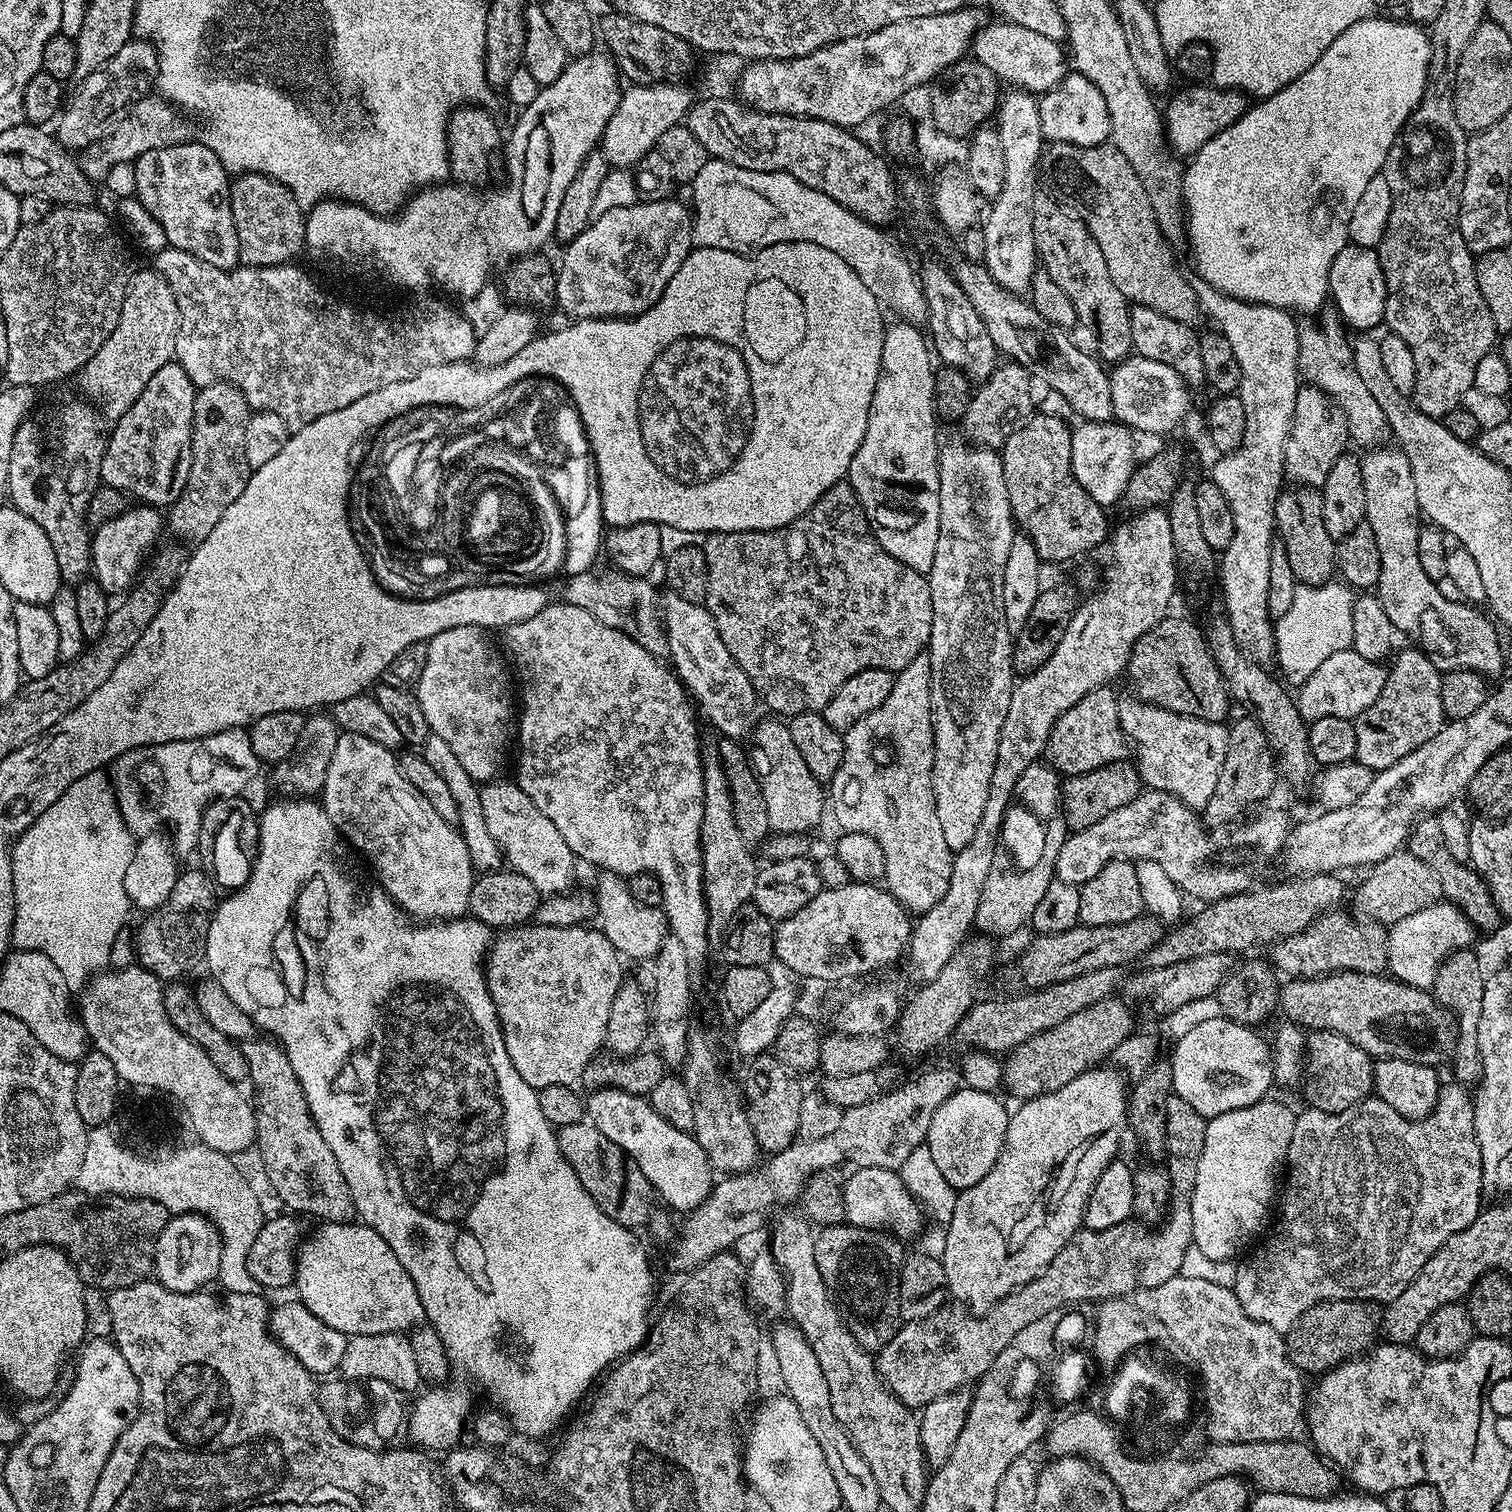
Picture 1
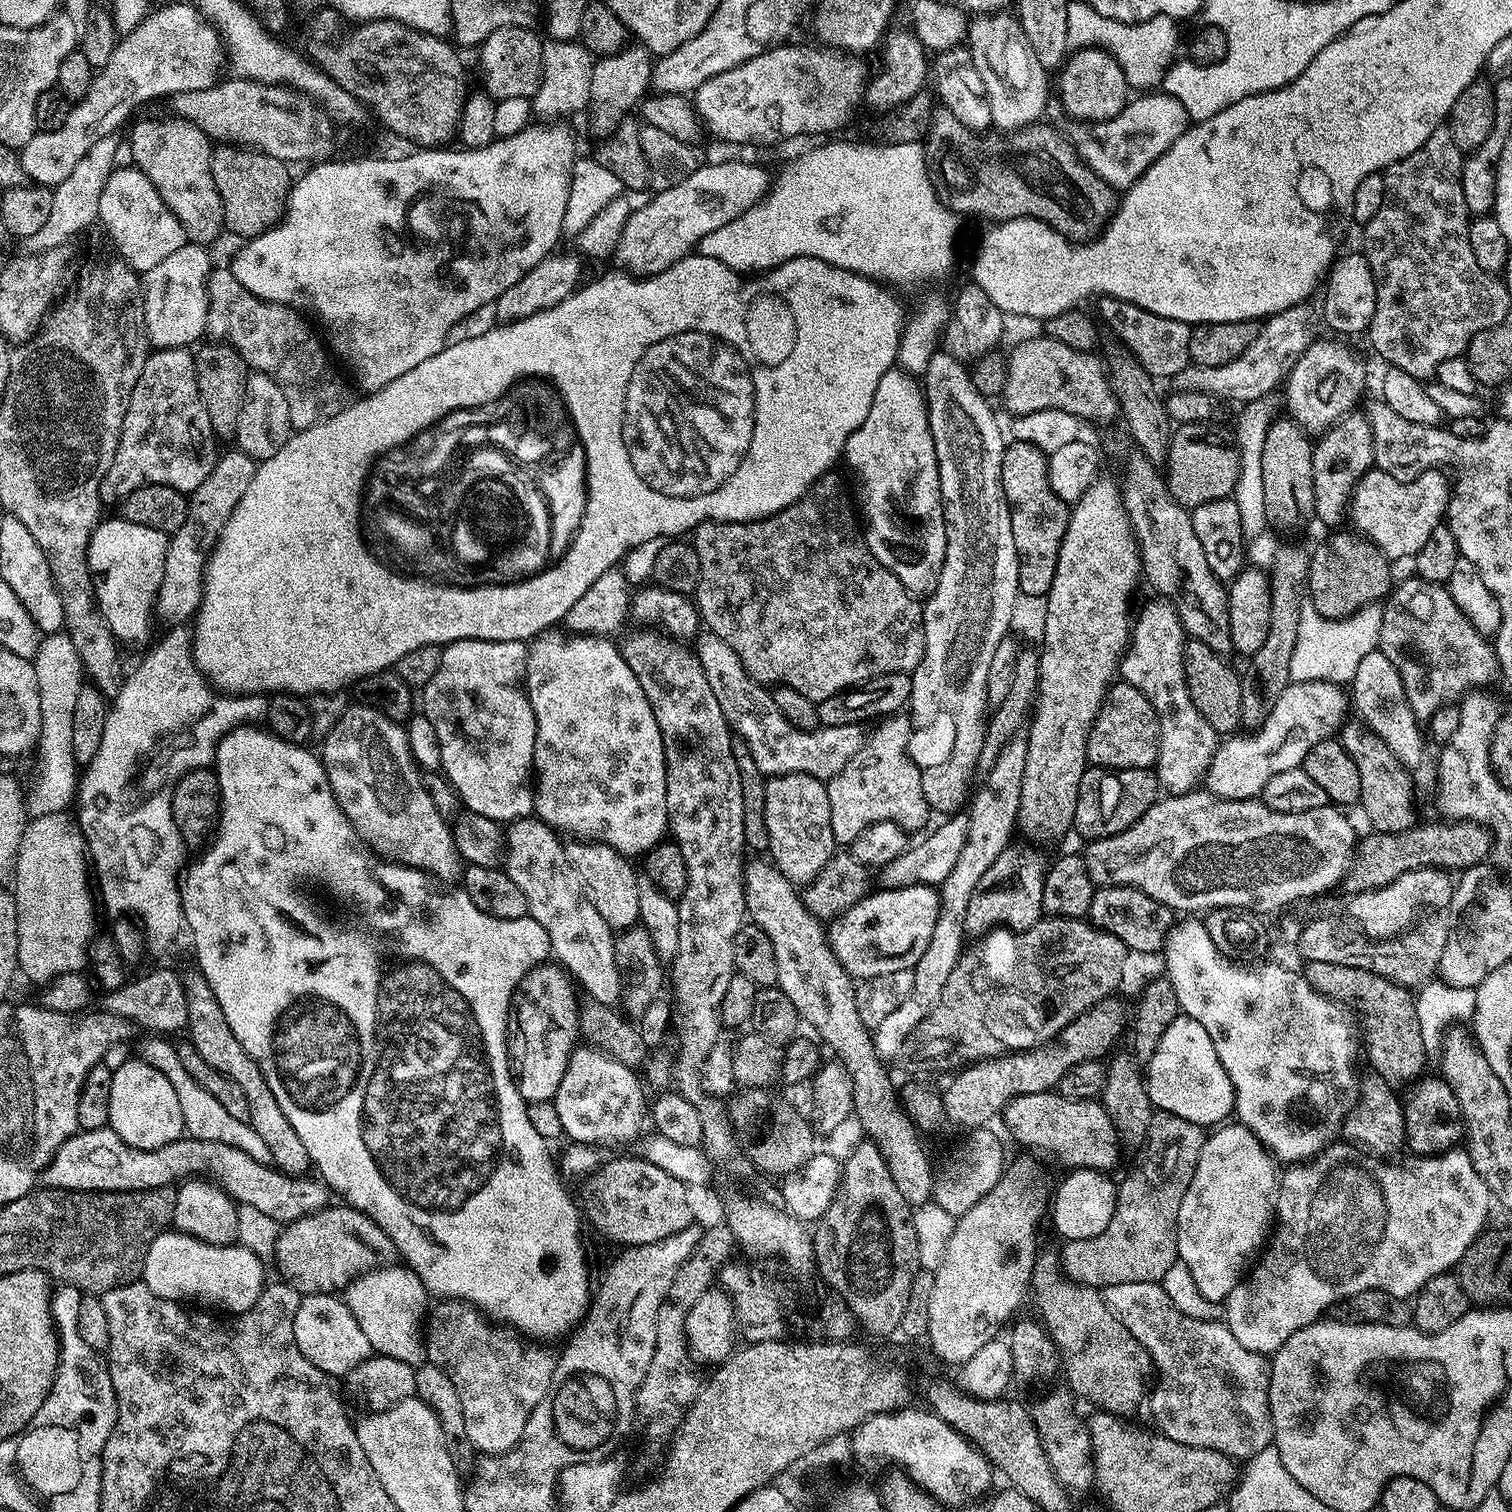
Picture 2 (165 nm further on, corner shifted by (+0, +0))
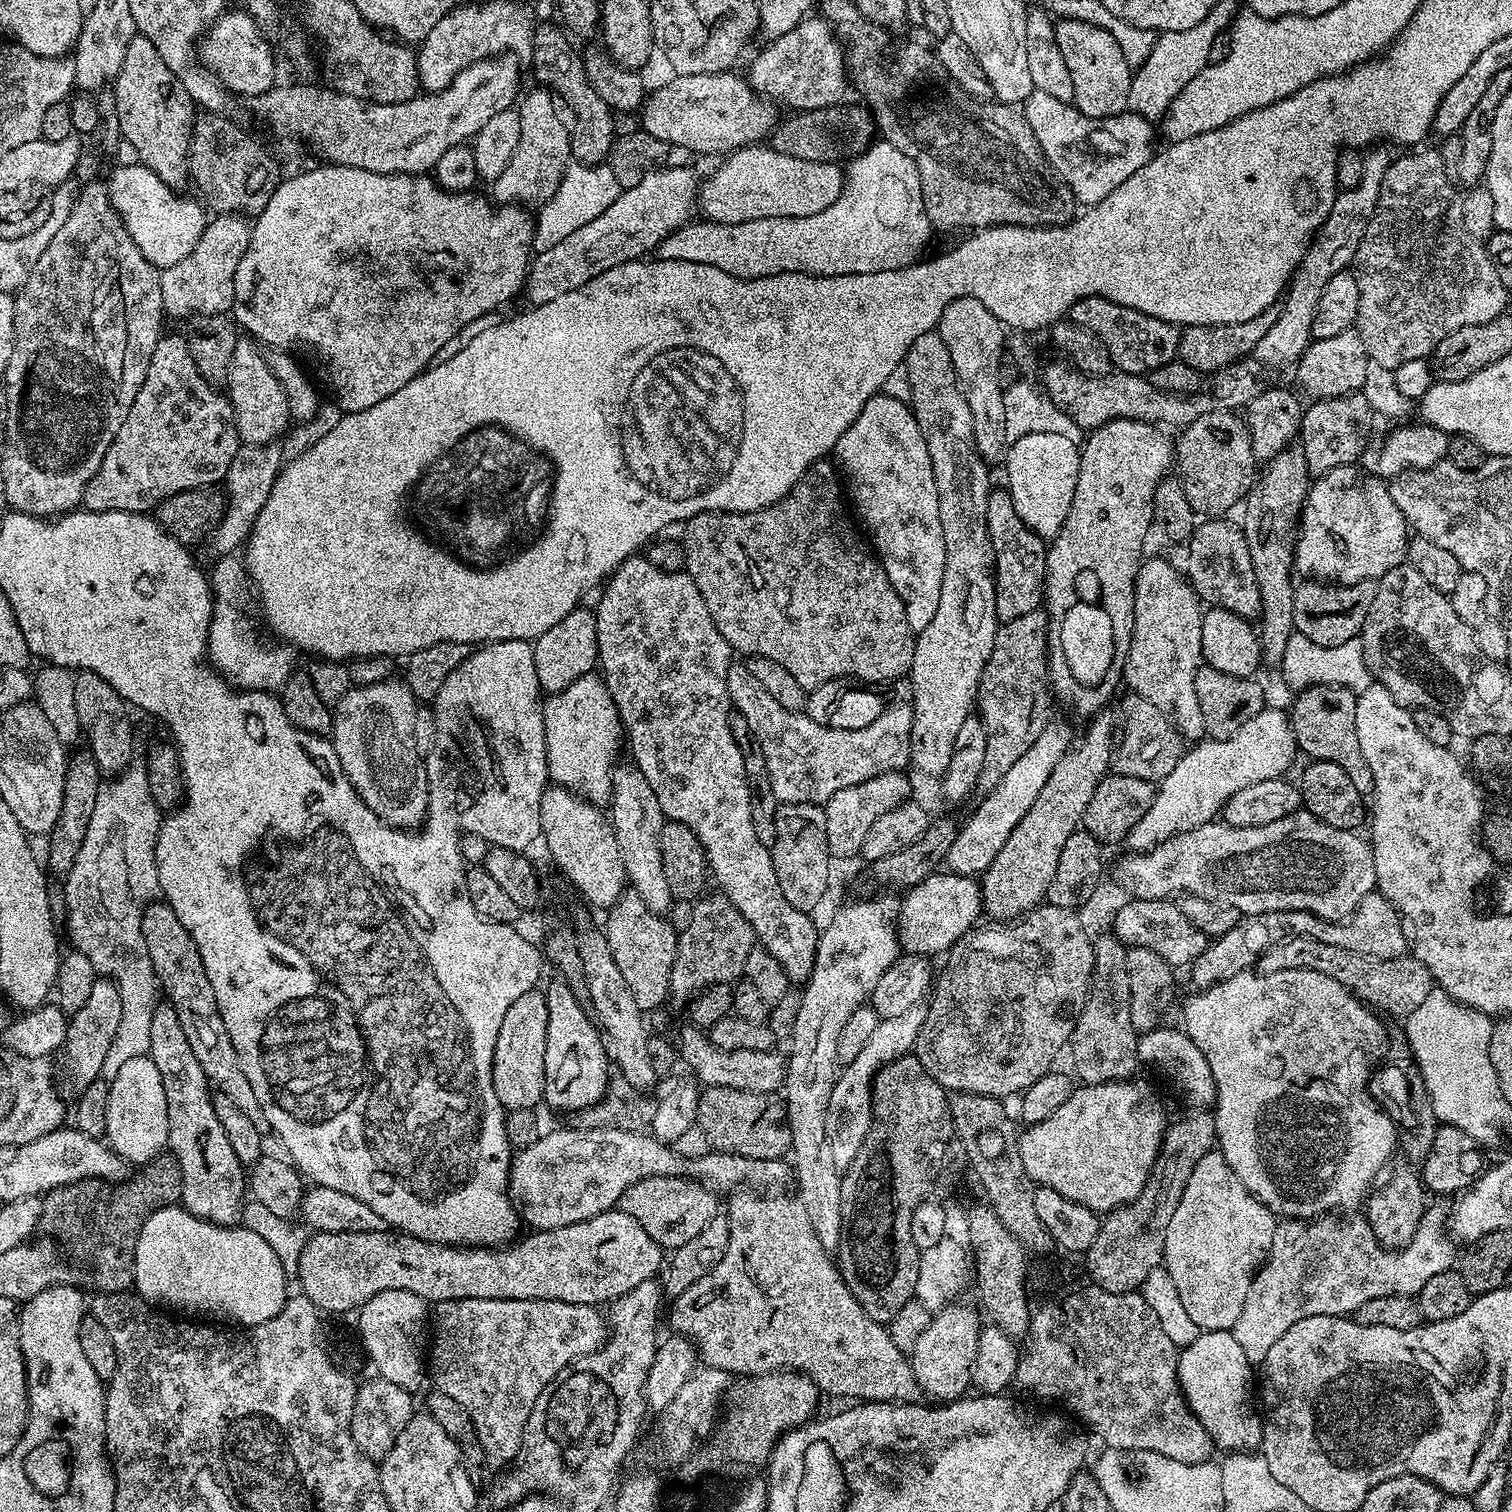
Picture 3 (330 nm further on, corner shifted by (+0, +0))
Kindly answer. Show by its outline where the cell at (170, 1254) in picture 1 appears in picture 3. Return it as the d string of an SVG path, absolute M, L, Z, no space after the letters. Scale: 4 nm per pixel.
M167 1002L157 1003L154 1018L150 1018L150 1046L148 1055L154 1066L158 1066L158 1074L162 1074L162 1086L166 1086L166 1110L170 1118L168 1131L168 1148L171 1155L180 1161L182 1170L182 1207L199 1220L217 1224L223 1228L234 1228L241 1223L246 1203L246 1168L240 1163L238 1154L230 1147L230 1138L226 1138L226 1130L222 1130L218 1118L214 1118L212 1105L213 1093L208 1092L210 1081L194 1058L194 1050L190 1050L190 1041L186 1039L186 1030L182 1030L182 1022L178 1022L175 1008Z

